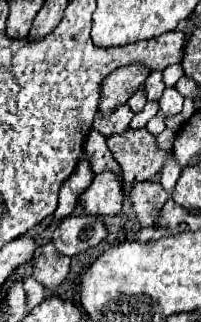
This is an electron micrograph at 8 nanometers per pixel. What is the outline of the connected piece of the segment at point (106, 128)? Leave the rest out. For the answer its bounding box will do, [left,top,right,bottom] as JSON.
[92,104,134,138]

